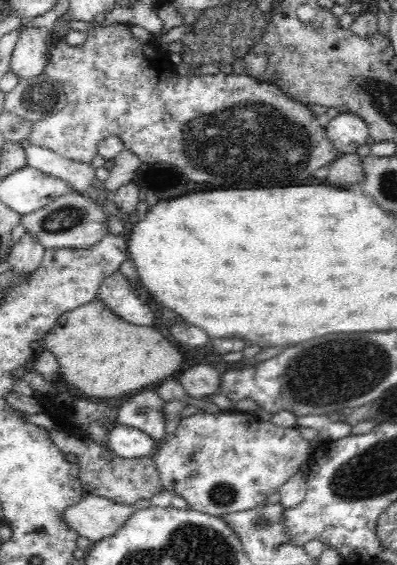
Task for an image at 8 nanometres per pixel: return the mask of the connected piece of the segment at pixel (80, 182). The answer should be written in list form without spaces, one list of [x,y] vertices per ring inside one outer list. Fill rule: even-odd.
[[[31,144],[26,147],[25,155],[29,166],[59,177],[79,193],[86,193],[95,180],[96,169],[90,163],[67,159],[46,147]]]

